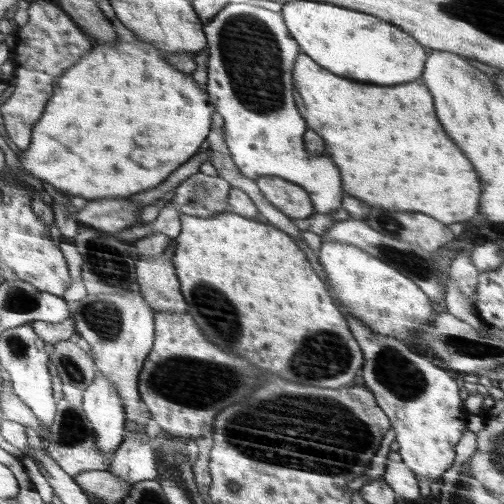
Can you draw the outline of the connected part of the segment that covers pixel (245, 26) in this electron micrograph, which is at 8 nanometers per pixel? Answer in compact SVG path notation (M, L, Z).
M230 4L212 22L206 24L206 31L211 49L208 91L218 112L226 119L226 141L236 164L240 166L240 172L255 181L266 175L288 179L307 190L309 195L312 194L311 201L316 206L316 213L326 214L338 210L344 198L340 170L330 158L310 158L304 150L302 136L308 128L296 103L292 75L292 69L302 50L289 33L283 15L248 4Z

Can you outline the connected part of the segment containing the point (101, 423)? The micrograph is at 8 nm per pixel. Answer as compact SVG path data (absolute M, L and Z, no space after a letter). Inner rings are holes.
M99 372L94 384L86 391L83 408L93 422L98 446L106 454L114 455L125 441L129 421L120 388Z

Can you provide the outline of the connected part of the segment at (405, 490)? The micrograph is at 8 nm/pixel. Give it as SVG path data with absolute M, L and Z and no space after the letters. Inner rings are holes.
M388 460L382 479L397 494L400 501L416 500L419 497L416 475L403 462Z

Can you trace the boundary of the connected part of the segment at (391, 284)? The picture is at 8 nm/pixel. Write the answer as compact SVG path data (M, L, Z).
M322 240L321 244L318 256L322 270L332 286L332 294L336 294L336 300L345 312L354 318L362 318L364 325L372 331L392 334L400 340L414 335L428 322L432 314L429 296L412 279L406 278L383 259L368 254L362 247L331 240Z

